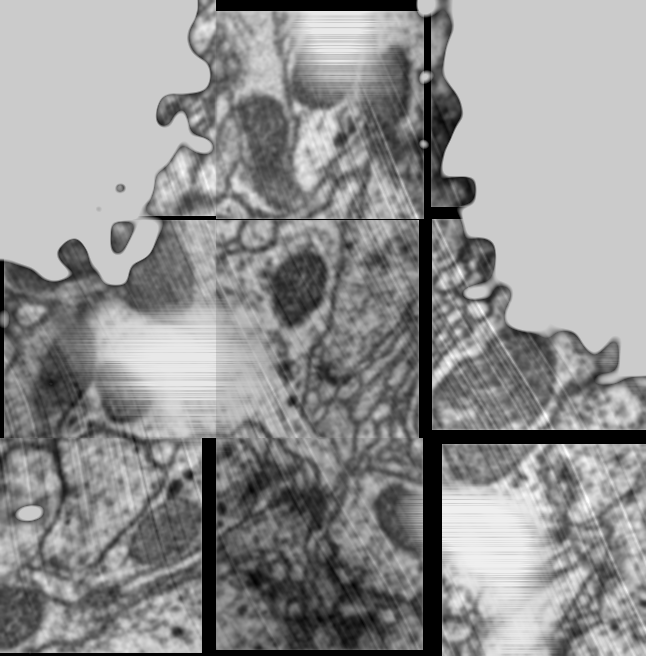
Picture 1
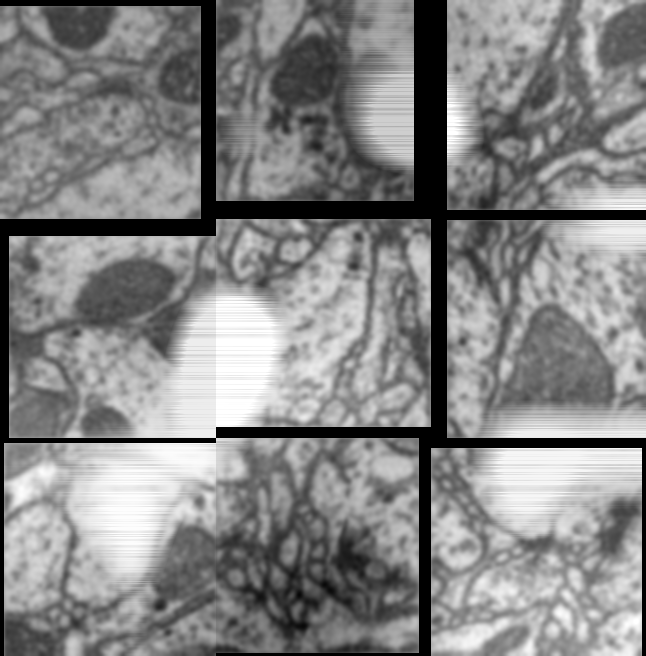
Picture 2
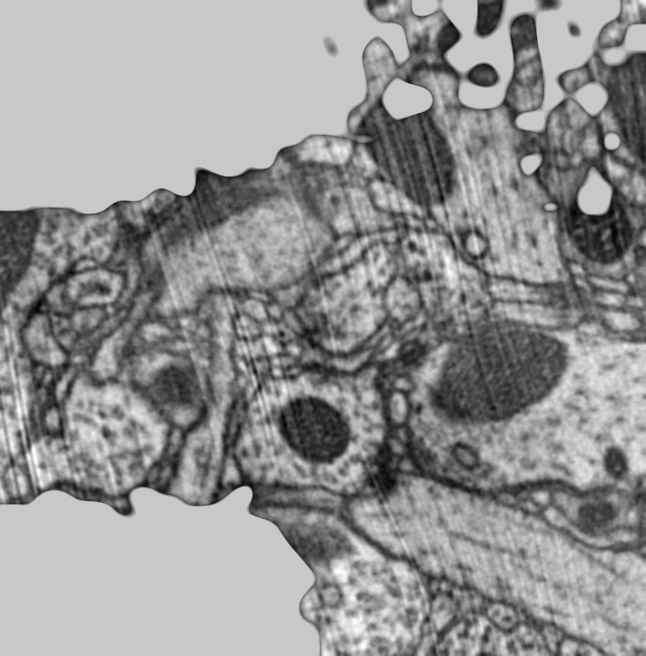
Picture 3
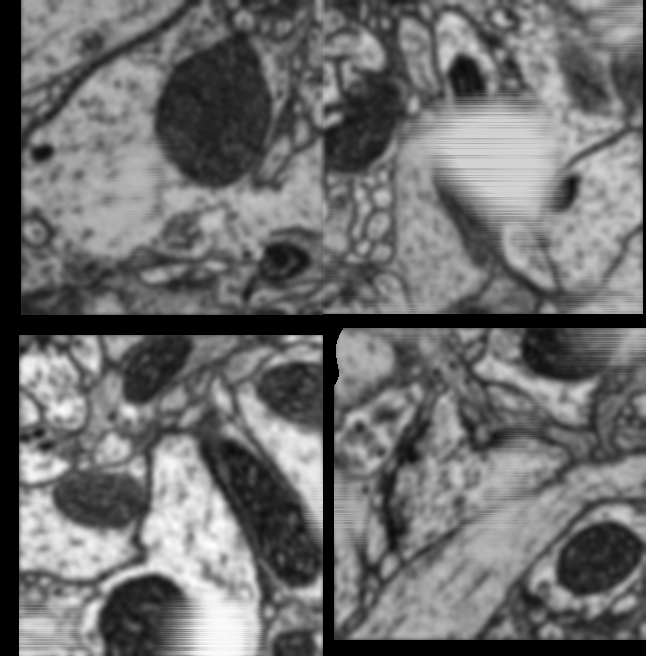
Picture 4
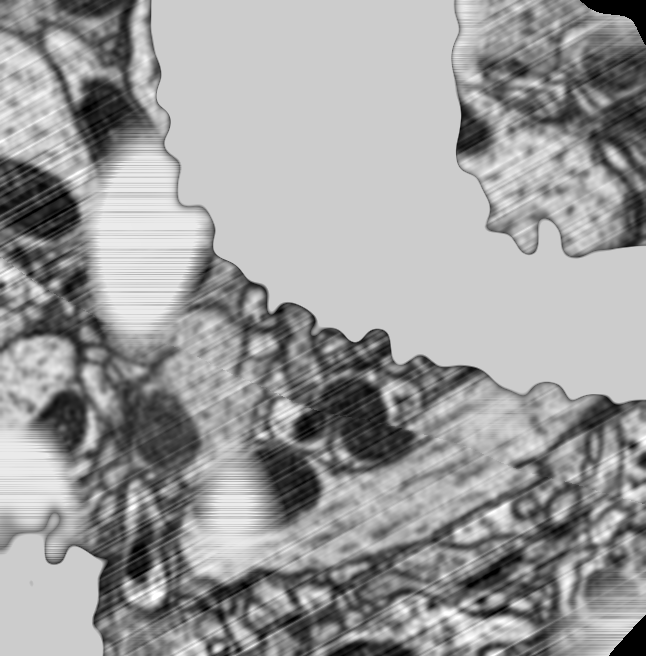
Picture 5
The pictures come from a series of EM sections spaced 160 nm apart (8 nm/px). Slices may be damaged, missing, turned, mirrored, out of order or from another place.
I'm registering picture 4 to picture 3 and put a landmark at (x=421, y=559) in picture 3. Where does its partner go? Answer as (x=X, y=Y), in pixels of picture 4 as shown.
(x=418, y=584)

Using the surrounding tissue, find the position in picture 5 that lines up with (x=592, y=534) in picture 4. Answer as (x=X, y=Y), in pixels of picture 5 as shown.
(x=388, y=444)

